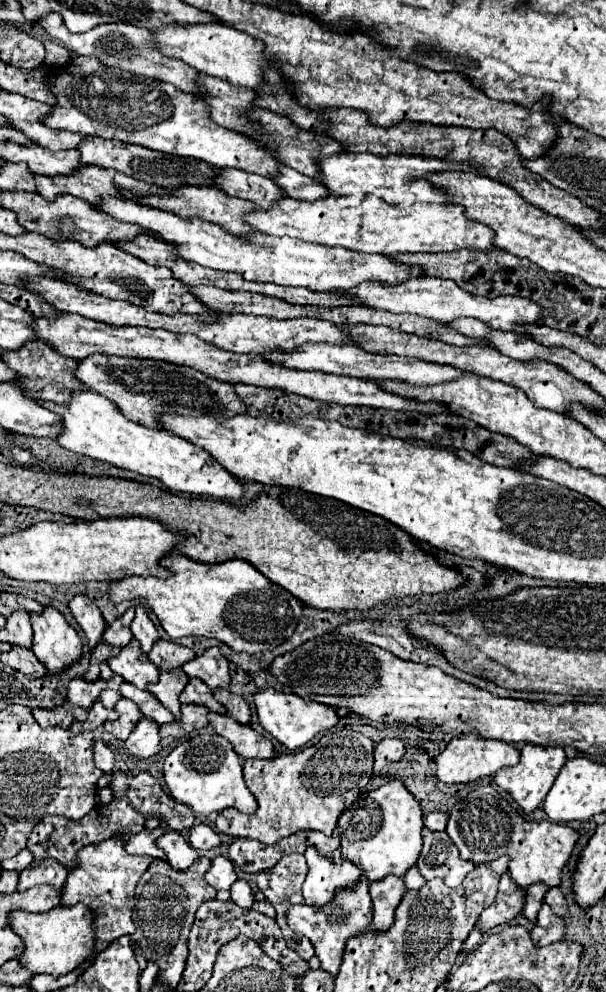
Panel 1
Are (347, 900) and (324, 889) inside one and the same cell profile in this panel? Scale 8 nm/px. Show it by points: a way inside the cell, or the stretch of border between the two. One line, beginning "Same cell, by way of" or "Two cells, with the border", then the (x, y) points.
Two cells, with the border (305, 902), (309, 906), (321, 907), (327, 905), (339, 890), (351, 889), (355, 886), (363, 872)

